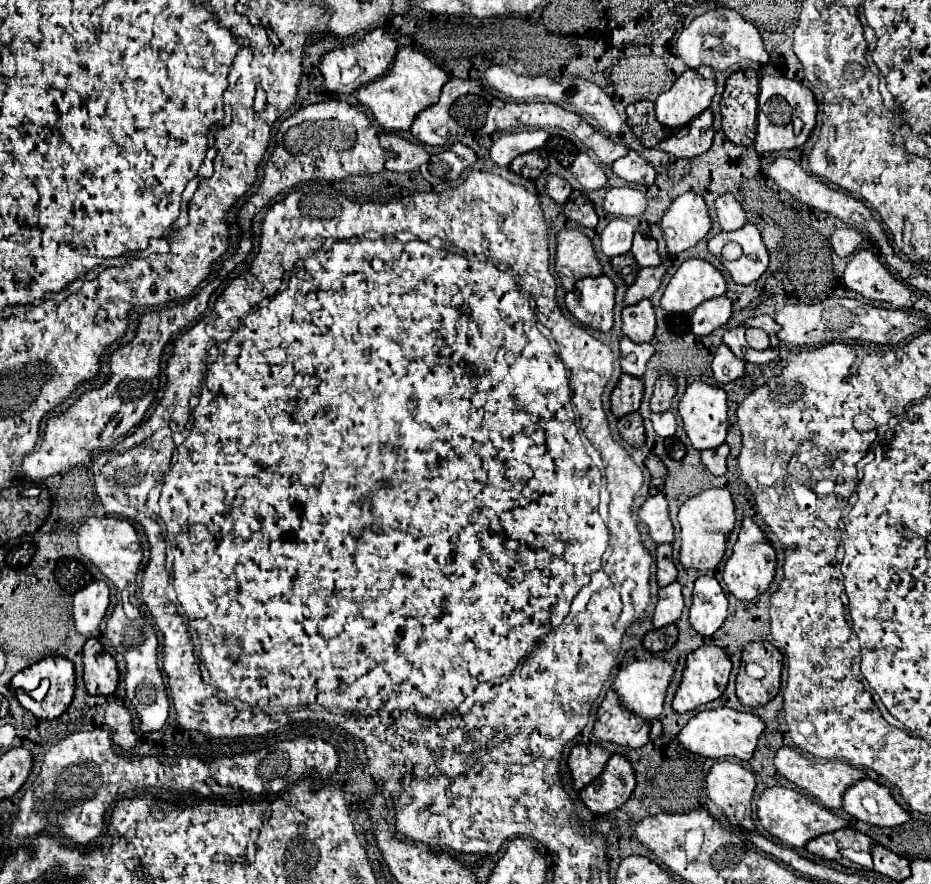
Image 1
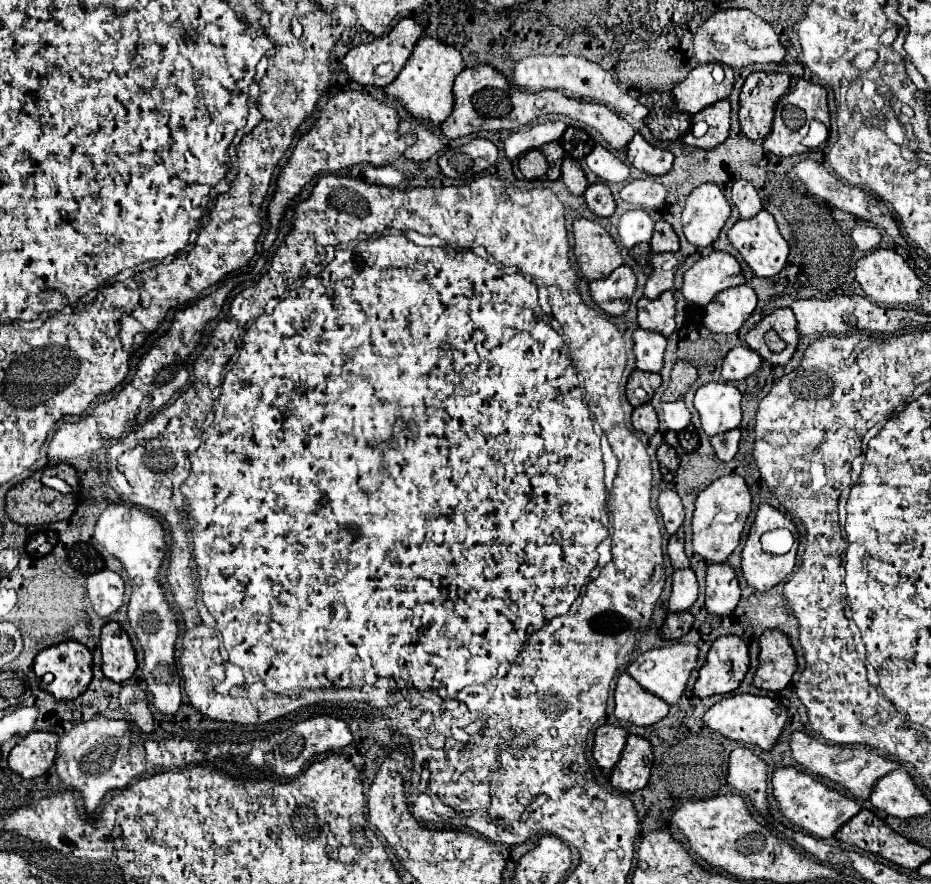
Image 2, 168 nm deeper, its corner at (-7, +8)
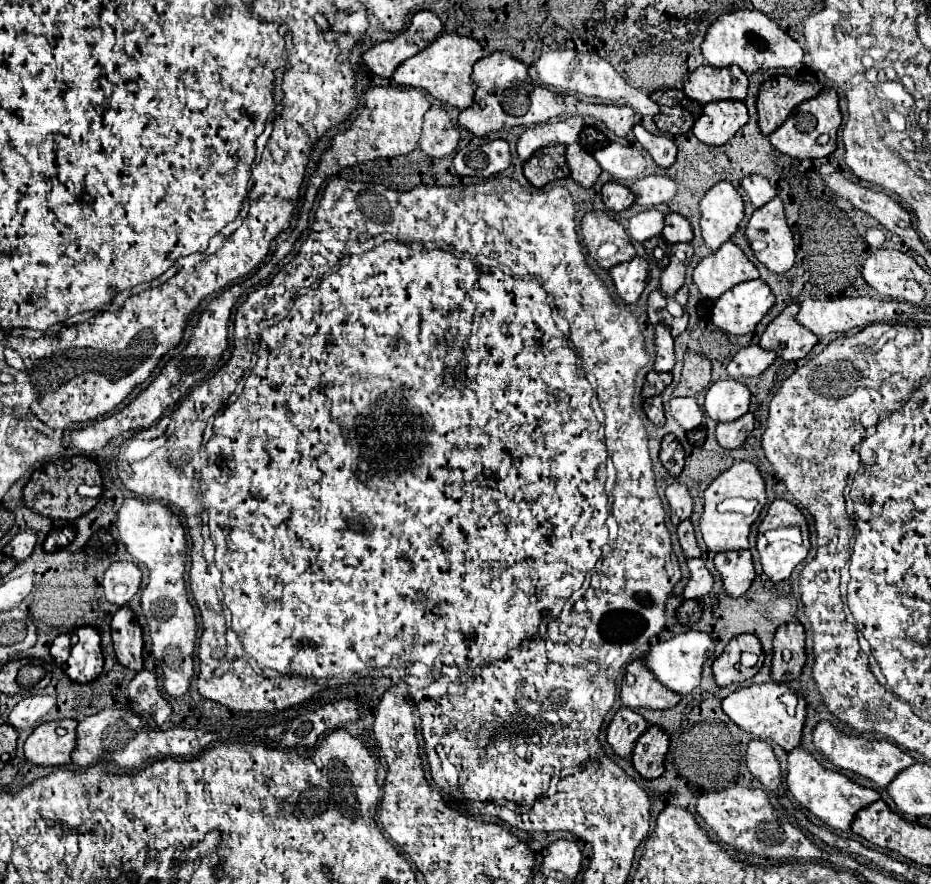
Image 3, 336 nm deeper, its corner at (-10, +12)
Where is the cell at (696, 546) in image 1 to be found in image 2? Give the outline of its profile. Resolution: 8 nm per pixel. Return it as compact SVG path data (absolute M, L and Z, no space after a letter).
M730 474L730 476L722 476L718 480L714 480L696 498L696 510L694 510L694 518L692 518L694 552L704 556L710 562L726 562L740 542L740 534L742 534L742 528L746 524L750 510L752 510L752 494L750 494L744 478Z

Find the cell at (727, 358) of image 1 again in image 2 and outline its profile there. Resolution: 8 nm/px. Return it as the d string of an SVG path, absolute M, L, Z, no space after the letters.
M738 346L730 350L722 362L722 378L728 382L744 380L750 374L754 374L762 364L762 356L758 356L754 350L746 346Z

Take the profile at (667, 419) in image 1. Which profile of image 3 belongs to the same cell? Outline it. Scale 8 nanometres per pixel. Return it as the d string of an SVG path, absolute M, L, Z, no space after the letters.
M671 398L671 416L685 428L693 430L703 422L703 414L695 402L695 398Z

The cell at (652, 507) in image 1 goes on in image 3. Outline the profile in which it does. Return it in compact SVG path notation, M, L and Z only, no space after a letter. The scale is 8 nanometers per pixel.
M673 482L671 486L667 486L665 496L667 496L669 508L671 508L671 522L675 526L691 516L691 512L693 512L693 498L689 496L689 490L687 490L685 484Z

